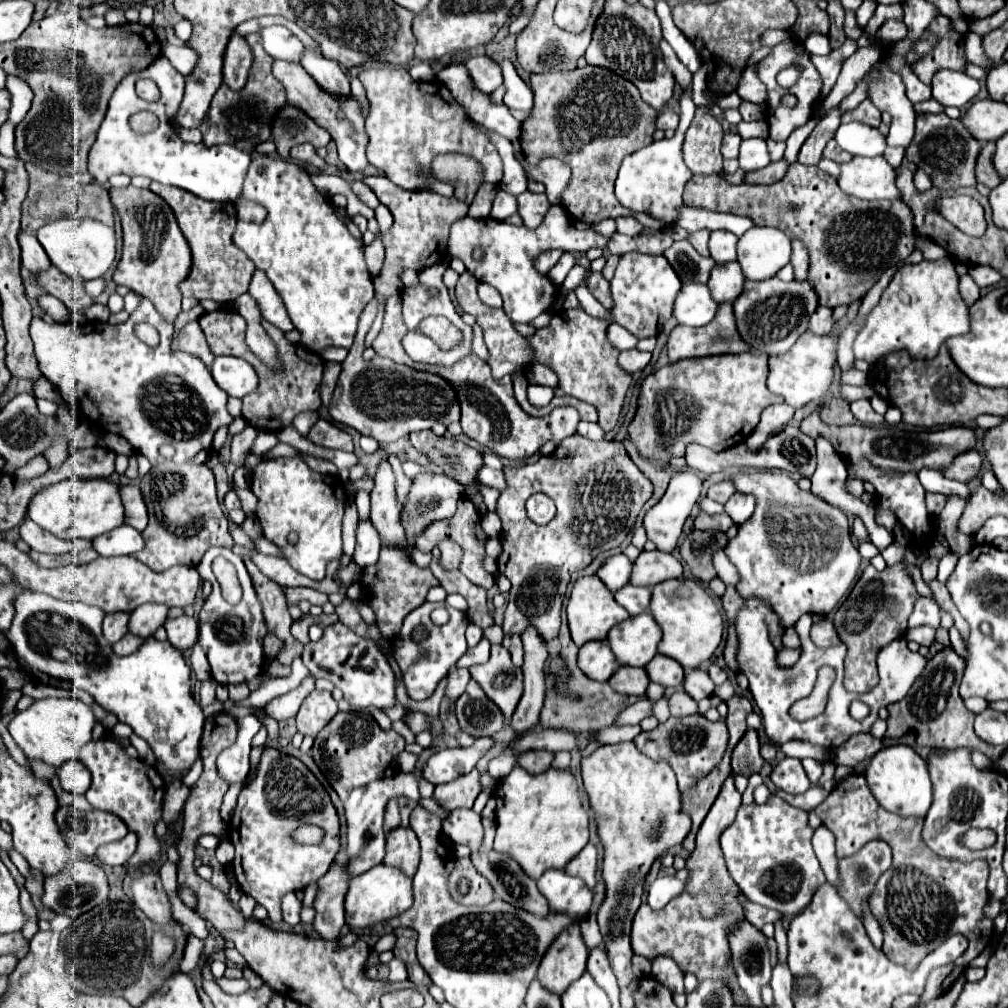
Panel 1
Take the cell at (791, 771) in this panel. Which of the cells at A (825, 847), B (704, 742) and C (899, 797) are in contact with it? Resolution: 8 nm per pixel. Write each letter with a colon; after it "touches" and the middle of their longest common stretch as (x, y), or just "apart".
A: apart
B: apart
C: apart

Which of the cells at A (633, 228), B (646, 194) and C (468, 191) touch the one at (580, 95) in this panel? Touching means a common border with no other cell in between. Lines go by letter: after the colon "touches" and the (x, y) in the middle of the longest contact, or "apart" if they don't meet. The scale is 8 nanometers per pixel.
A: touches (631, 215)
B: touches (621, 202)
C: apart

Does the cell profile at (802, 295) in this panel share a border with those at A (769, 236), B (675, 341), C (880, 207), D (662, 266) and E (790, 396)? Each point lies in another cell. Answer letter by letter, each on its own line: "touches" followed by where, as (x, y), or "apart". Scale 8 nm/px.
A: touches (762, 279)
B: touches (739, 330)
C: touches (814, 290)
D: apart
E: touches (790, 347)

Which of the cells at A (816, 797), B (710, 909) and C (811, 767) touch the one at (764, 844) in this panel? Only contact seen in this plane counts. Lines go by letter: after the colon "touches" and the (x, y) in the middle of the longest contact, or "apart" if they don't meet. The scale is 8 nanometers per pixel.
A: touches (790, 804)
B: touches (722, 853)
C: apart

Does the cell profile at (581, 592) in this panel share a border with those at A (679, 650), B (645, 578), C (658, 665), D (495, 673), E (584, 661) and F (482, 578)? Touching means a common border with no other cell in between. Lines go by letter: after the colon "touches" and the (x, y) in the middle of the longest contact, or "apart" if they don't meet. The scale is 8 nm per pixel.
A: apart
B: apart
C: apart
D: apart
E: touches (593, 640)
F: apart

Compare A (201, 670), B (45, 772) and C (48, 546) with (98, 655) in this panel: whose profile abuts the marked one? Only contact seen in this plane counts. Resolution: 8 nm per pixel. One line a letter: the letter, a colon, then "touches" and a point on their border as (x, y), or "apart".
A: touches (191, 671)
B: apart
C: apart

